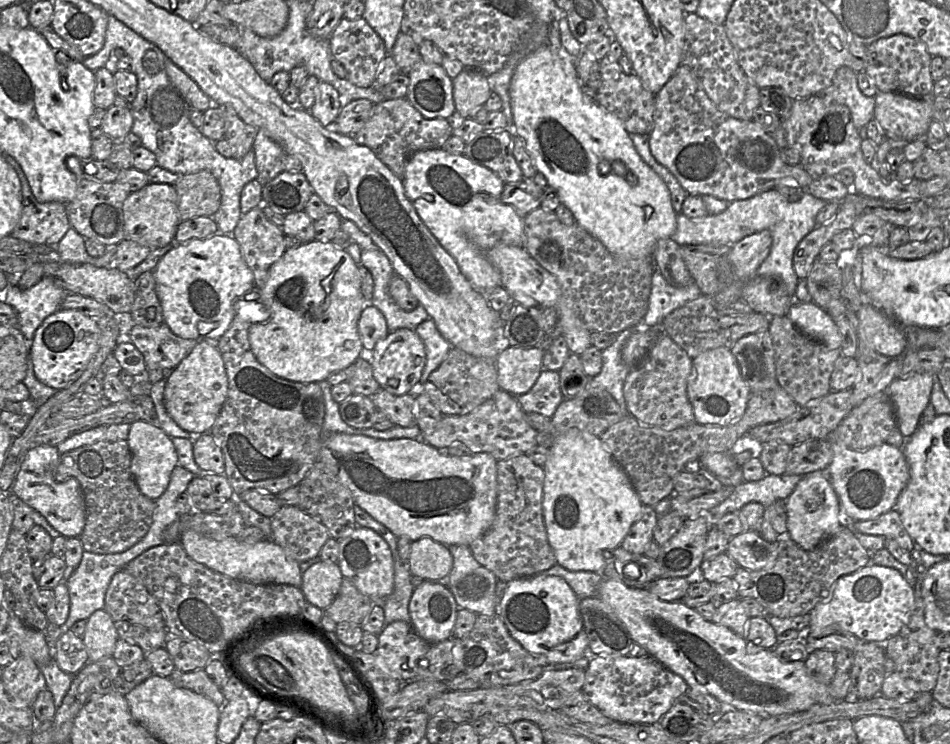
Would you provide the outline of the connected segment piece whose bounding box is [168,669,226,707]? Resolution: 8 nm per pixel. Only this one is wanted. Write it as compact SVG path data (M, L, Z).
M175 669L168 678L175 686L203 695L219 707L226 702L221 689L209 678L204 669L193 672L181 672Z

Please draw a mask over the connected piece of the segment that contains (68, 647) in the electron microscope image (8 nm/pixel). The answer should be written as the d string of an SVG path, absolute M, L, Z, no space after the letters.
M70 629L62 632L53 645L53 653L59 668L72 677L89 662L82 638L77 637Z

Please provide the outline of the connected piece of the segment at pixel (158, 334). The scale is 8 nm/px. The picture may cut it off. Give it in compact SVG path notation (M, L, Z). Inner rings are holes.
M166 323L155 328L134 325L129 337L142 353L147 370L174 370L199 342L177 336Z

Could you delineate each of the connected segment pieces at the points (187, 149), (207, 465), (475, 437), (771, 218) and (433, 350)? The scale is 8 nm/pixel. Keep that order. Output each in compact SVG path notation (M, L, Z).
M112 15L108 17L105 42L96 54L86 57L82 64L96 71L106 65L110 54L116 48L123 49L132 60L132 72L137 77L137 96L130 108L133 114L131 131L140 137L142 145L151 150L157 164L178 174L191 174L200 170L210 171L221 187L221 204L210 216L217 224L218 231L232 234L242 214L240 211L241 192L249 181L256 179L258 172L255 164L255 152L251 149L241 159L226 158L215 149L215 142L204 136L190 120L190 106L182 93L169 79L165 63L166 55L154 43L126 26Z
M211 433L196 435L193 440L193 456L204 473L225 473L224 456Z
M499 389L490 399L466 415L445 415L431 430L421 433L420 439L437 449L447 449L454 442L463 443L473 454L489 453L497 461L525 454L538 444L537 431L527 422L527 413L521 408L516 396Z
M629 135L640 157L664 181L670 192L673 209L678 213L676 231L670 237L673 241L680 246L733 245L747 236L762 230L768 230L772 236L772 245L768 256L757 270L757 276L779 278L786 286L789 295L795 295L795 301L812 302L806 280L799 279L793 269L793 255L798 243L817 227L816 216L825 206L826 202L824 200L804 191L800 200L789 202L775 189L759 193L748 199L735 200L730 204L710 195L701 195L708 215L700 218L688 218L681 213L683 202L688 194L669 170L658 163L651 154L648 141L649 135Z
M426 319L420 323L415 328L415 332L423 341L426 351L426 363L419 381L423 384L429 375L440 366L452 346L438 331L432 319Z

